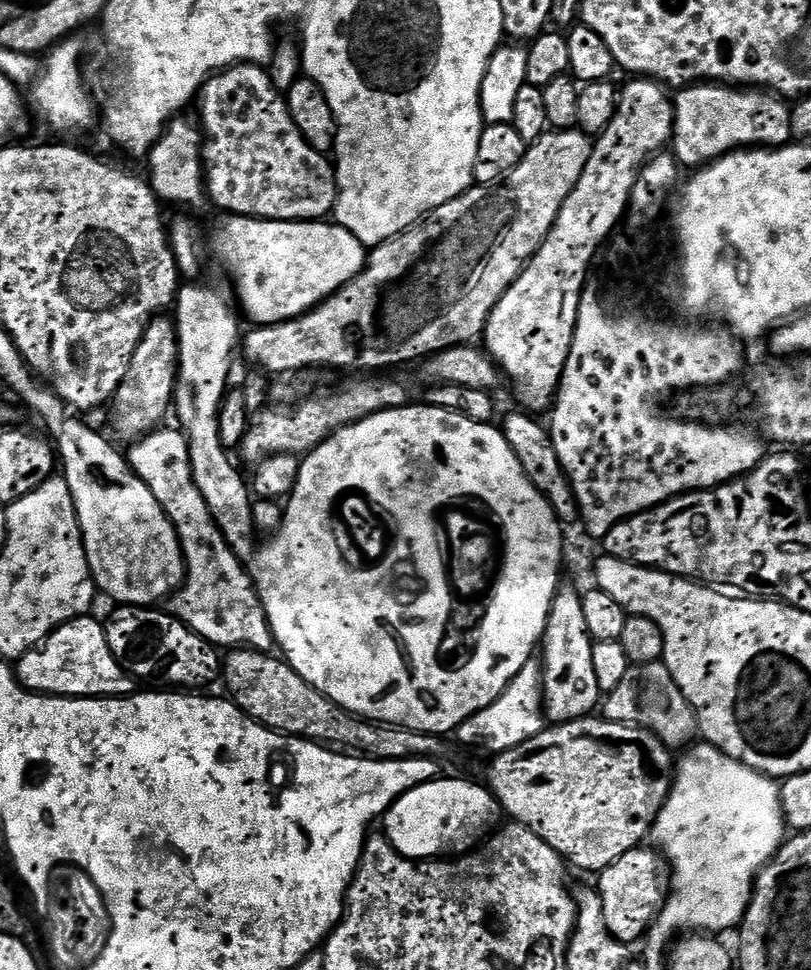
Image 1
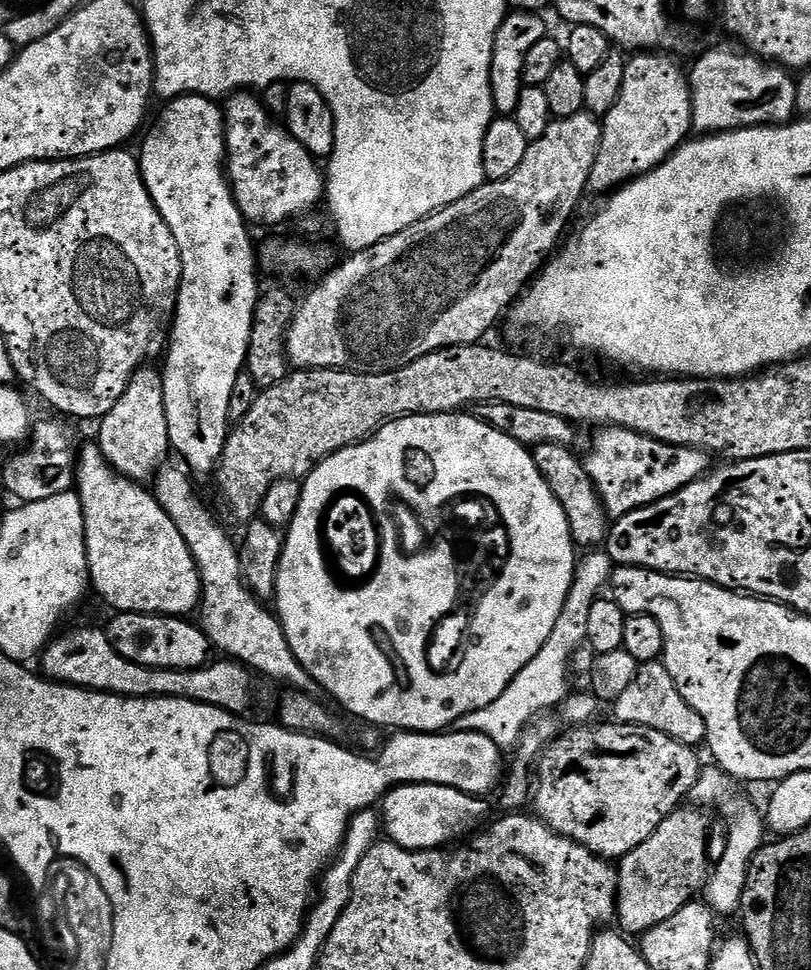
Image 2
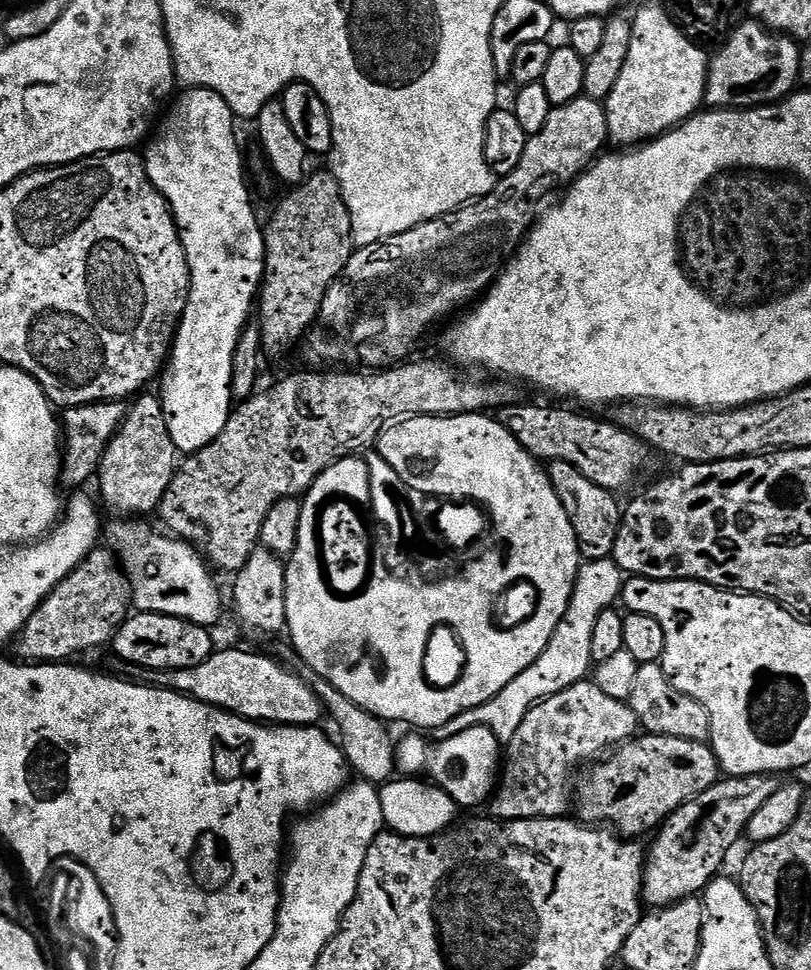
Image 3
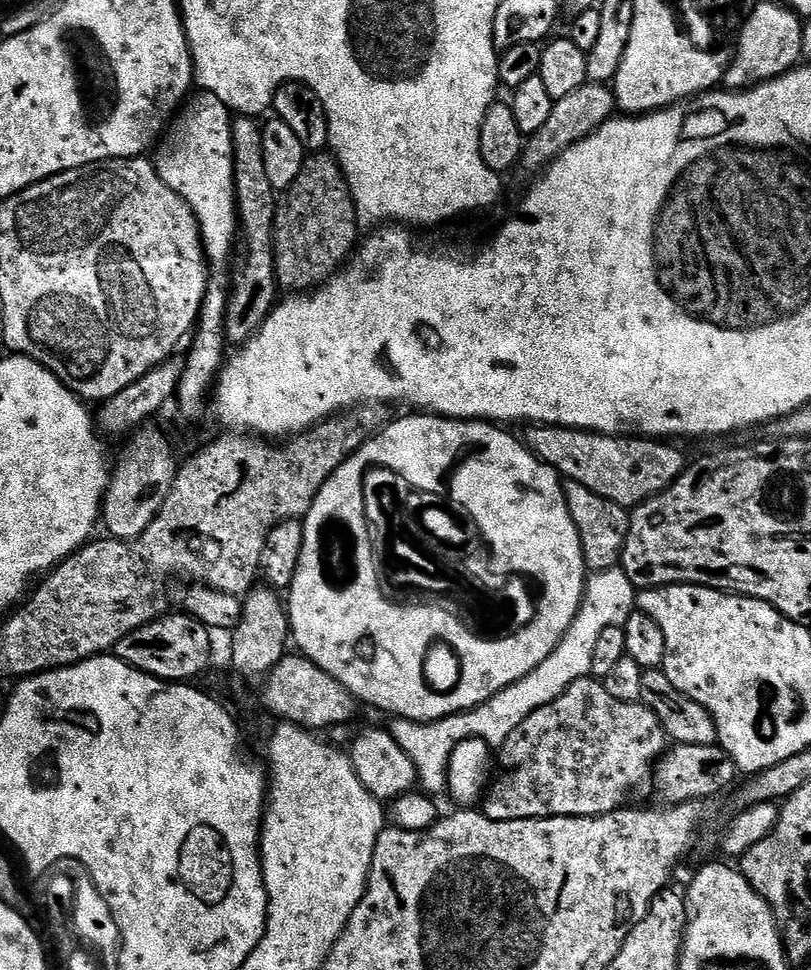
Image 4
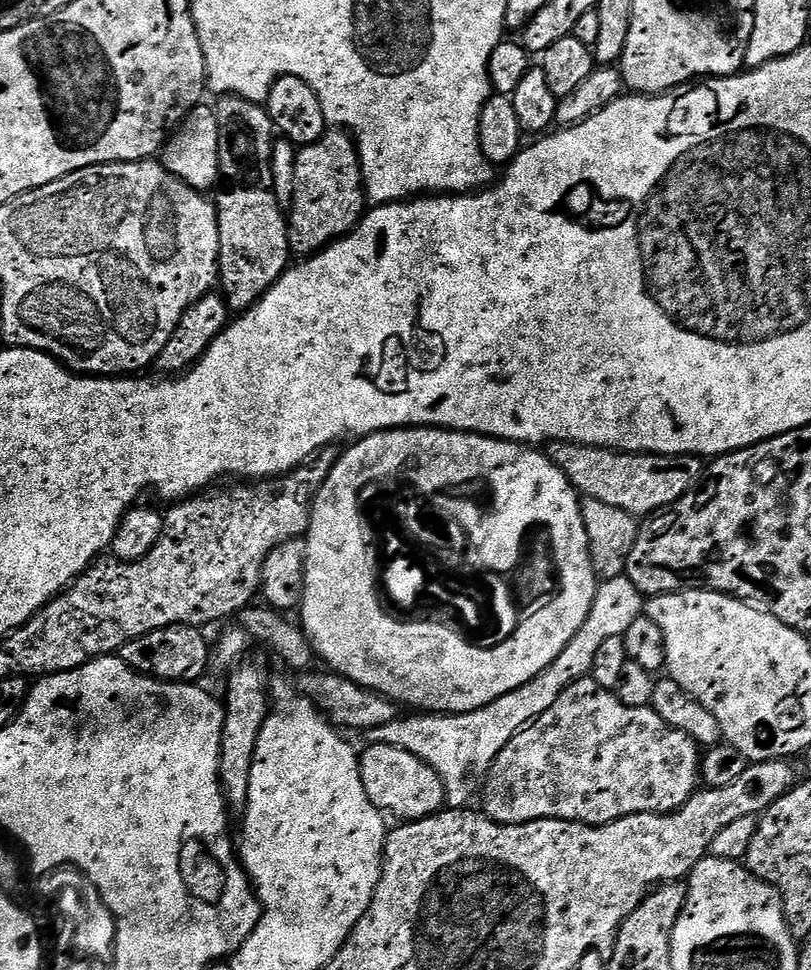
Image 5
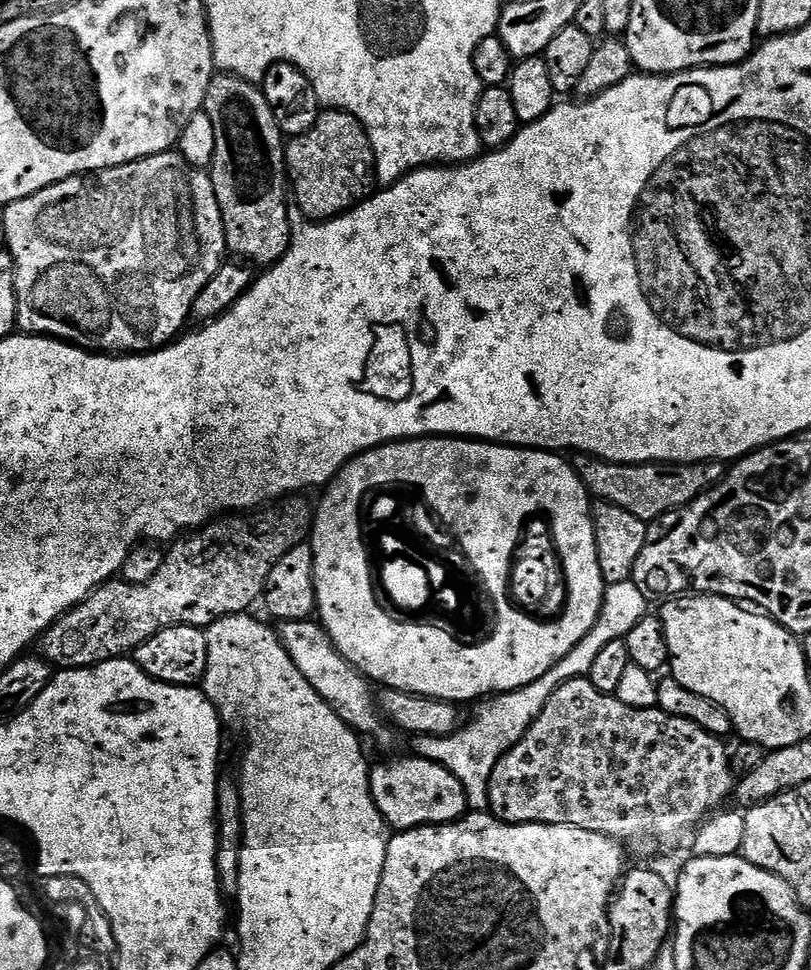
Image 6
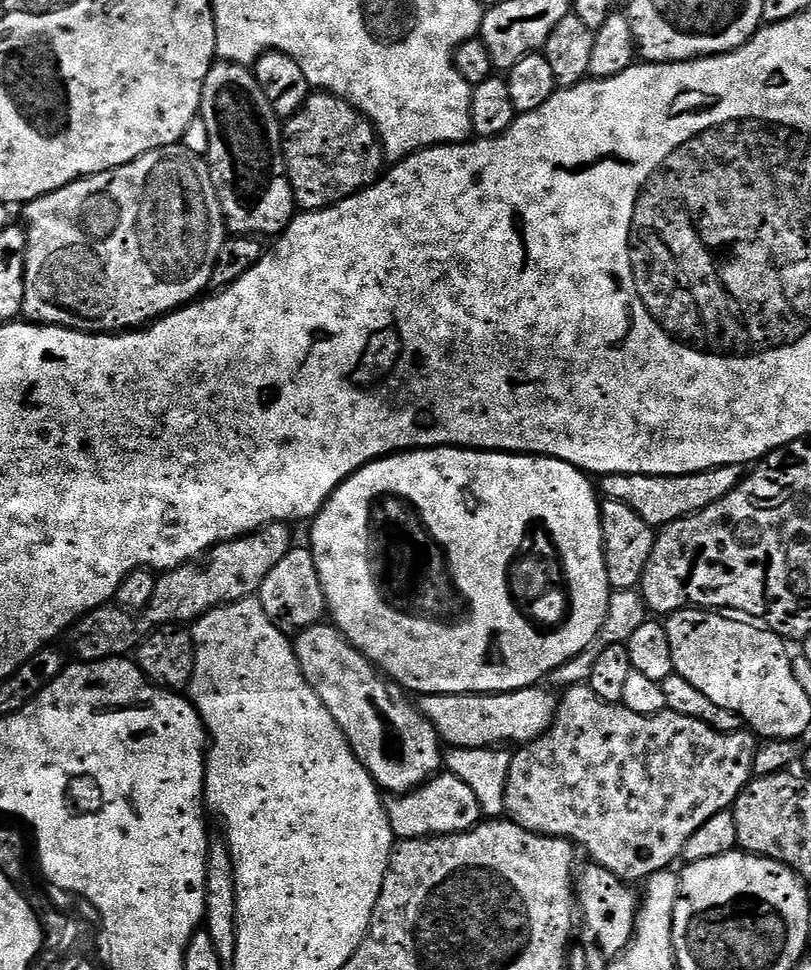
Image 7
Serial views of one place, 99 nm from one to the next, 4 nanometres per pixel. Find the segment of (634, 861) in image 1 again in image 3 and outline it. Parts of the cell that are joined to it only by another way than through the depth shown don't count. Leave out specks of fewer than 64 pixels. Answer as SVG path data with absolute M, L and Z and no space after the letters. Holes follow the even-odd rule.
M772 774L728 776L671 812L655 833L652 849L649 847L646 852L643 903L649 909L659 910L691 896L699 897L708 883L721 875L720 867L728 851L747 833L750 818L780 785L781 781Z

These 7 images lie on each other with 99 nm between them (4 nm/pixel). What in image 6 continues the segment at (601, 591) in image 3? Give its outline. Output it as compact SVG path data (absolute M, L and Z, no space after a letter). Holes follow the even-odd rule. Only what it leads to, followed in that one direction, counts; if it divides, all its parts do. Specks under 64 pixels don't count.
M633 579L607 585L598 622L594 622L586 638L582 638L582 642L578 642L578 646L574 646L574 650L570 650L566 658L562 658L554 667L546 670L542 678L516 688L513 692L502 692L485 699L479 705L481 708L477 710L476 717L469 724L467 721L454 734L415 737L415 755L450 770L450 774L454 774L454 778L462 782L471 811L489 811L488 787L490 778L494 774L494 766L498 766L500 759L523 738L526 730L530 730L534 718L538 718L538 714L546 710L546 702L550 702L554 690L558 690L571 680L587 677L590 666L594 666L595 658L603 648L610 642L625 639L630 634L630 630L634 630L634 626L638 626L638 622L642 622L642 618L649 615L647 599L649 600L649 597L644 589L639 588Z

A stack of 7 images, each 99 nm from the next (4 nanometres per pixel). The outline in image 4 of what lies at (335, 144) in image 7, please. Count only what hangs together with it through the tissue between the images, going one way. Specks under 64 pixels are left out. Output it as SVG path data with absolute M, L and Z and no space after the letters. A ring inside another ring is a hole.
M331 151L305 155L304 165L290 187L283 189L274 222L277 285L287 293L308 292L327 283L351 257L362 229L342 166Z

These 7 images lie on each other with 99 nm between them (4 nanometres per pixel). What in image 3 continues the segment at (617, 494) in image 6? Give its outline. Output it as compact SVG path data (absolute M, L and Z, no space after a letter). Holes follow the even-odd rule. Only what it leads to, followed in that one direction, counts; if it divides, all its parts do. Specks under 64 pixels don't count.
M517 402L499 409L498 419L504 429L537 461L570 462L570 466L586 474L590 482L595 482L608 492L623 493L623 488L630 487L647 470L648 463L654 457L653 449L640 437L618 427L611 419L595 420L592 416L583 416L568 408L547 408L544 404Z

